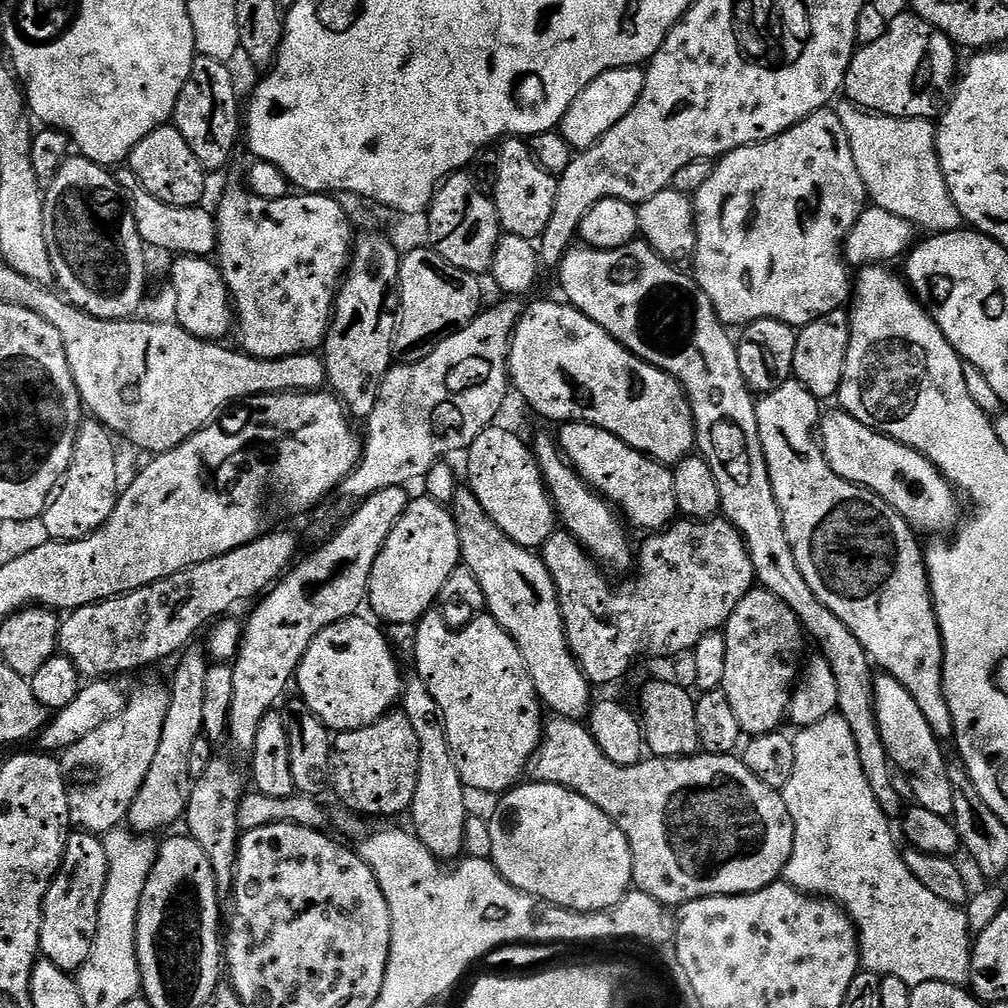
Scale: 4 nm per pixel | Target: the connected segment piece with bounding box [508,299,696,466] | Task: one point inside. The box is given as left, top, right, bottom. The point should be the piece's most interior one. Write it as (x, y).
(567, 368)

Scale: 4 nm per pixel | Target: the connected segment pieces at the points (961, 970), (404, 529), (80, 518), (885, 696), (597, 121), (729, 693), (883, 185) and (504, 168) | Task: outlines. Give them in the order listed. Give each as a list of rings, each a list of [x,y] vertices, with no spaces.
[[[833,714],[822,718],[822,722],[814,722],[814,726],[799,729],[794,736],[794,774],[790,782],[782,789],[786,802],[786,810],[790,810],[790,818],[794,822],[794,850],[790,862],[784,868],[783,883],[794,886],[799,892],[806,892],[809,896],[819,896],[836,901],[850,919],[856,923],[856,933],[860,936],[860,962],[863,971],[873,972],[875,976],[893,976],[902,978],[911,988],[918,987],[922,982],[946,982],[947,984],[963,985],[968,979],[970,962],[972,961],[973,937],[968,930],[968,914],[961,905],[946,902],[946,898],[938,898],[938,894],[926,890],[914,874],[906,866],[901,849],[896,849],[896,840],[892,837],[890,818],[878,806],[874,798],[874,790],[870,790],[870,782],[866,782],[866,774],[862,770],[862,761],[858,758],[858,742],[850,730],[846,718]]]
[[[427,498],[413,499],[394,530],[390,530],[390,538],[386,538],[374,562],[366,601],[367,607],[372,607],[371,615],[385,625],[415,625],[427,612],[433,611],[442,586],[446,586],[450,574],[461,564],[458,526],[451,511]]]
[[[95,418],[81,419],[70,466],[44,509],[42,525],[49,541],[81,540],[108,521],[122,491],[115,443],[113,433],[105,424]]]
[[[880,674],[875,677],[874,706],[878,718],[878,730],[882,742],[888,751],[888,759],[897,769],[909,776],[908,784],[912,787],[912,796],[919,807],[934,810],[934,814],[951,817],[954,810],[954,794],[948,777],[949,761],[944,760],[941,741],[936,739],[926,714],[918,710],[918,702],[910,698],[910,690],[902,686],[894,677]]]
[[[637,66],[610,70],[594,78],[594,82],[590,82],[590,86],[586,86],[586,90],[574,98],[570,110],[566,110],[560,120],[558,131],[566,138],[569,146],[574,150],[592,148],[611,128],[618,126],[618,122],[622,122],[622,118],[634,110],[644,89],[644,74],[645,69]]]
[[[754,586],[748,591],[746,598],[742,598],[742,602],[738,602],[734,614],[730,614],[730,618],[728,619],[727,624],[724,625],[722,631],[726,638],[726,678],[724,679],[723,690],[726,694],[726,698],[730,698],[730,707],[734,709],[734,714],[738,718],[738,726],[740,727],[741,733],[743,733],[745,737],[751,738],[754,736],[761,736],[767,732],[777,731],[777,729],[783,725],[780,723],[785,723],[788,707],[792,701],[794,681],[802,672],[802,659],[800,660],[800,655],[804,652],[806,633],[804,629],[801,628],[798,618],[794,614],[794,610],[790,610],[790,606],[786,606],[786,602],[782,602],[782,598],[778,598],[778,594],[770,594],[770,590]]]
[[[847,98],[841,99],[834,110],[838,114],[838,122],[842,122],[842,130],[846,130],[846,138],[850,138],[850,154],[854,154],[854,166],[858,166],[858,174],[862,174],[868,199],[875,207],[898,218],[906,218],[906,222],[915,224],[917,229],[923,231],[925,228],[928,234],[961,231],[960,211],[958,206],[954,206],[954,198],[950,198],[950,190],[942,174],[936,149],[937,125],[933,121],[877,116],[874,112],[864,111]]]
[[[505,139],[499,145],[498,151],[500,165],[494,199],[500,227],[509,236],[539,241],[550,223],[550,214],[554,214],[554,198],[558,194],[557,177],[551,176],[544,167],[532,159],[532,149],[527,139]]]

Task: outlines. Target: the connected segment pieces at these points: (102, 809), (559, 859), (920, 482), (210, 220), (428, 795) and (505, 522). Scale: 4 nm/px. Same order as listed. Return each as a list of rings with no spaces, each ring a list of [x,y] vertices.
[[[152,684],[149,688],[140,688],[129,695],[128,705],[120,714],[102,722],[102,726],[86,734],[82,742],[63,749],[62,764],[69,773],[92,772],[92,780],[73,787],[68,793],[73,829],[107,834],[127,821],[130,806],[134,798],[138,798],[138,790],[142,790],[142,782],[146,782],[146,773],[154,763],[167,709],[167,687]]]
[[[524,782],[497,800],[492,818],[487,821],[493,843],[490,859],[502,878],[518,890],[575,912],[601,912],[613,908],[633,887],[632,855],[626,834],[582,794],[557,784]]]
[[[825,411],[818,425],[818,439],[824,448],[824,457],[830,470],[850,483],[859,484],[878,494],[913,529],[921,533],[955,533],[962,515],[960,504],[956,501],[958,492],[952,481],[946,479],[923,454],[915,452],[910,446],[883,436],[870,426],[858,422],[858,418],[849,412],[835,411]]]
[[[120,166],[115,169],[114,175],[120,191],[128,198],[132,206],[134,222],[138,226],[138,234],[149,249],[161,248],[164,252],[172,252],[176,256],[202,256],[211,257],[216,252],[216,222],[211,211],[204,206],[183,208],[170,206],[154,194],[150,194],[138,182],[131,168]]]
[[[419,678],[405,679],[398,701],[399,707],[410,718],[414,725],[414,734],[418,734],[418,786],[412,799],[410,817],[411,831],[441,862],[456,862],[465,851],[467,838],[467,822],[470,817],[466,789],[458,774],[458,766],[454,766],[454,758],[450,750],[450,742],[444,729],[444,715],[434,702],[434,694]]]
[[[490,427],[466,449],[467,487],[478,498],[482,510],[514,543],[523,548],[543,549],[546,538],[558,528],[556,506],[540,473],[536,453],[524,445],[525,437]]]

